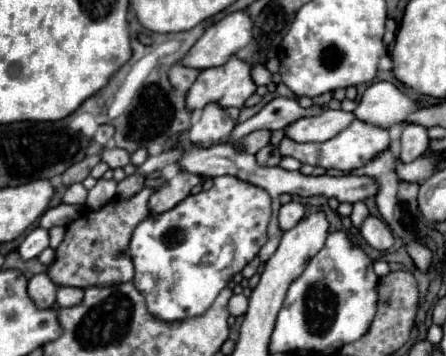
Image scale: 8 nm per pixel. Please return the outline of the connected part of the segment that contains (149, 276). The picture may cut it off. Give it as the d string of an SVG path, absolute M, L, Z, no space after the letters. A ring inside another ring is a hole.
M217 176L213 178L213 186L209 190L187 196L173 210L167 210L155 218L147 216L135 228L129 244L129 254L135 266L133 284L143 294L147 310L163 322L179 322L203 316L211 308L217 294L233 280L233 276L259 254L261 246L267 242L267 226L271 214L271 196L263 188L237 176ZM223 250L231 250L233 260L225 264L219 262Z

